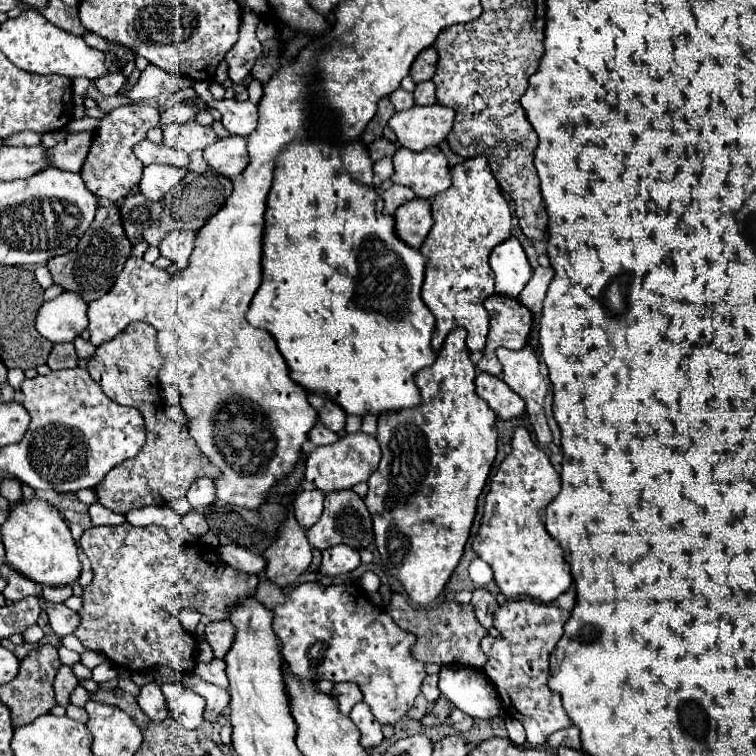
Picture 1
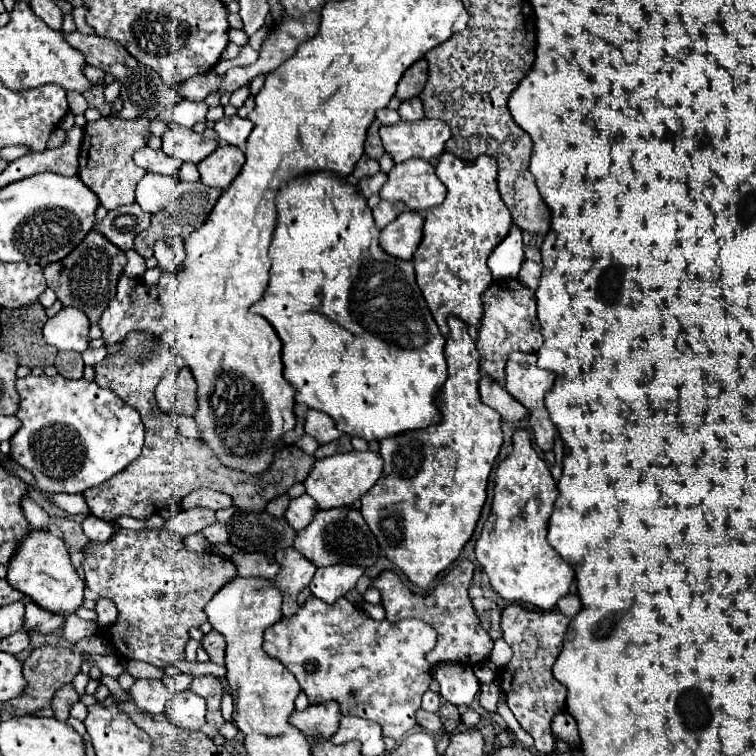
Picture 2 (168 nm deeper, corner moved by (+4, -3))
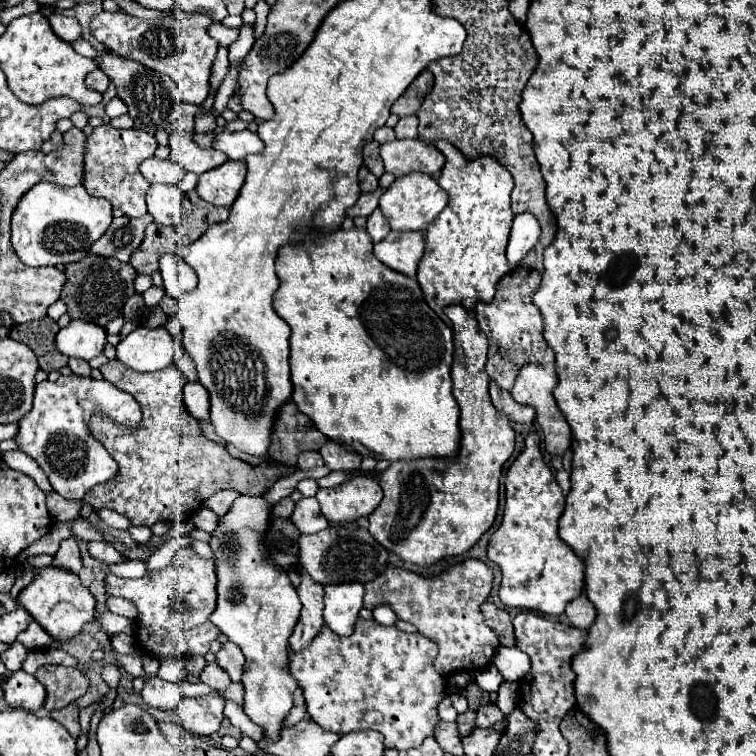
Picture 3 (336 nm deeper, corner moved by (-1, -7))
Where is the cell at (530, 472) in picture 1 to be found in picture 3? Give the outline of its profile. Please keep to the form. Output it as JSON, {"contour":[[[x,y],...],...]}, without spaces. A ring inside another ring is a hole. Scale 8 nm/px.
{"contour":[[[536,432],[528,434],[524,452],[512,462],[504,478],[506,508],[500,528],[488,544],[488,560],[500,566],[500,600],[510,608],[558,616],[566,604],[582,594],[584,562],[558,536],[558,520],[564,512],[564,494],[546,466]]]}

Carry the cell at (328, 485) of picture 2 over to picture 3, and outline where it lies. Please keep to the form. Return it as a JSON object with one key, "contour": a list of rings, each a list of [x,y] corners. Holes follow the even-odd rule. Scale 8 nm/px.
{"contour":[[[364,474],[336,488],[320,488],[316,494],[322,514],[328,522],[336,524],[356,522],[358,518],[372,514],[382,502],[382,496],[380,484]]]}

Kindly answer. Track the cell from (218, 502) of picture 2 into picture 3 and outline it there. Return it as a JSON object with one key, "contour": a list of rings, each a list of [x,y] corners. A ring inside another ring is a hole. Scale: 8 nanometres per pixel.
{"contour":[[[240,496],[232,508],[218,518],[216,538],[226,540],[234,548],[212,548],[214,560],[216,560],[216,576],[218,576],[218,606],[212,612],[210,620],[228,636],[230,642],[240,646],[242,654],[246,656],[244,666],[244,678],[242,684],[246,688],[244,696],[244,712],[252,722],[262,726],[266,730],[266,740],[278,740],[278,732],[282,728],[282,720],[294,706],[294,692],[298,688],[298,682],[290,676],[288,668],[288,638],[300,618],[302,604],[298,600],[298,592],[292,586],[286,570],[278,566],[272,558],[266,546],[262,546],[262,538],[266,530],[270,528],[272,520],[272,504],[264,496]]]}

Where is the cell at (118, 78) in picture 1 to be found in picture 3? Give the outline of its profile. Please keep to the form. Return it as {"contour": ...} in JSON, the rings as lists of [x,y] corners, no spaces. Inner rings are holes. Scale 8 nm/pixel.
{"contour":[[[94,70],[86,76],[86,86],[96,92],[106,92],[108,88],[108,76],[102,70]]]}

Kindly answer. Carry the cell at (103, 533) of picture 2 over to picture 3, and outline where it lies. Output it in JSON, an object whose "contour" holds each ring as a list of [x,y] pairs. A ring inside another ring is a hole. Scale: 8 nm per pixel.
{"contour":[[[88,542],[88,552],[90,552],[90,556],[94,558],[94,560],[98,560],[98,562],[102,562],[102,564],[118,564],[118,562],[122,562],[124,558],[114,550],[114,546],[112,544],[108,544],[108,542]]]}

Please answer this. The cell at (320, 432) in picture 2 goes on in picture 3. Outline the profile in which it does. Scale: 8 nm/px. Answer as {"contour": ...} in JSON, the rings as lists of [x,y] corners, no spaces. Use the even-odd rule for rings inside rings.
{"contour":[[[332,440],[320,448],[320,454],[330,470],[340,470],[340,472],[354,472],[360,468],[362,462],[362,456],[346,450],[342,444]]]}

